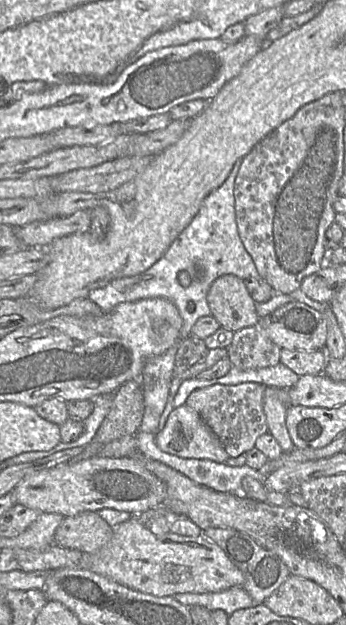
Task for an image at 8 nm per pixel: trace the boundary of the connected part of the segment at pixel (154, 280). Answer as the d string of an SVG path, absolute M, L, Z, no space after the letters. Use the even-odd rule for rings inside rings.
M238 158L223 184L205 197L190 224L156 263L141 274L115 279L104 287L91 290L87 298L104 312L112 311L121 303L147 298L167 299L177 307L183 320L180 331L182 340L191 336L191 329L200 317L211 315L207 295L218 277L226 274L235 275L243 280L258 277L255 263L239 236L236 221L234 186L242 160L243 158ZM183 271L192 277L192 283L187 287L183 287L178 280L179 273ZM190 301L195 303L193 310L189 309Z

